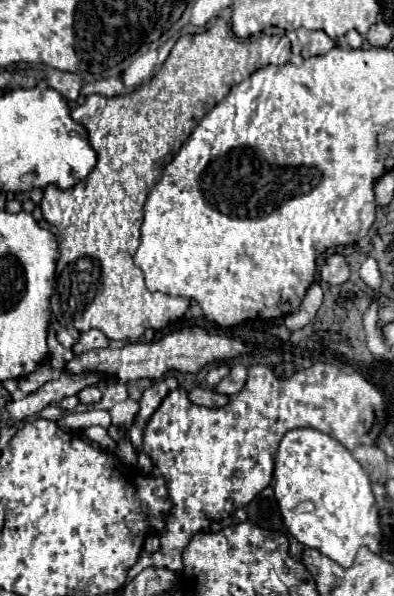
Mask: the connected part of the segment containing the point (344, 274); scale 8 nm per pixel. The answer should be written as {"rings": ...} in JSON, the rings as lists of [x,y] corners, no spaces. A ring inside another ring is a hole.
{"rings":[[[335,253],[325,259],[325,263],[319,269],[319,275],[321,275],[321,281],[329,285],[341,285],[349,279],[349,265],[343,255]]]}

